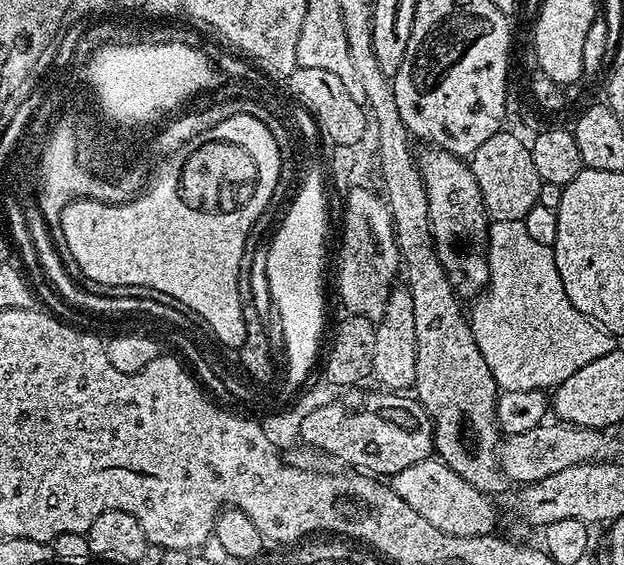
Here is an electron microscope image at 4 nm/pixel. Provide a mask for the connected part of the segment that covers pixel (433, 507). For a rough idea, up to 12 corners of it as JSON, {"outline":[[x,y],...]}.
{"outline":[[429,459],[390,484],[438,531],[481,537],[493,498]]}

